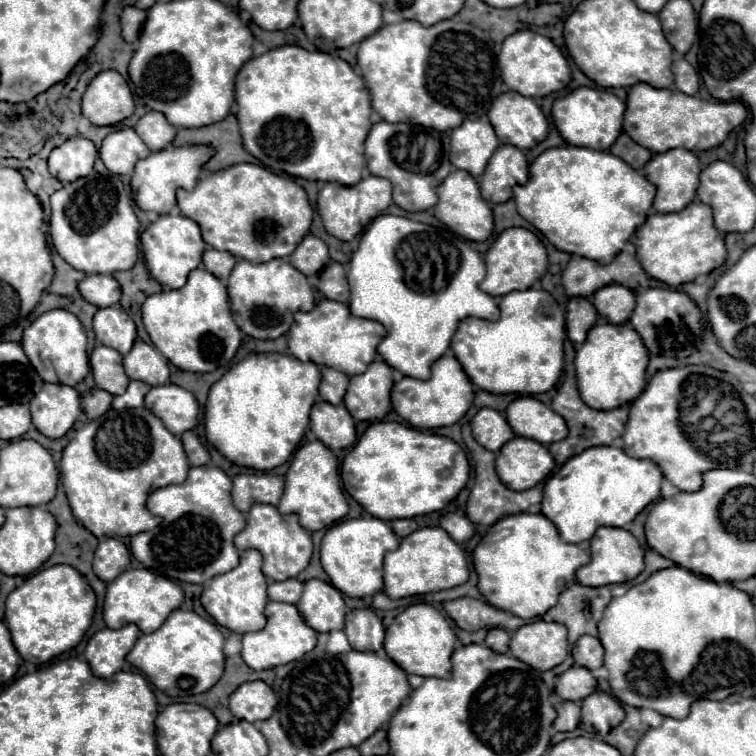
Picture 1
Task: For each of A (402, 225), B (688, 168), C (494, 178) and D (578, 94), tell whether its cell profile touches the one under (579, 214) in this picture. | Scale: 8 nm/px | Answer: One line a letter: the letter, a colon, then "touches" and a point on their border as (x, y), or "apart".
A: apart
B: touches (652, 185)
C: touches (521, 183)
D: touches (586, 147)

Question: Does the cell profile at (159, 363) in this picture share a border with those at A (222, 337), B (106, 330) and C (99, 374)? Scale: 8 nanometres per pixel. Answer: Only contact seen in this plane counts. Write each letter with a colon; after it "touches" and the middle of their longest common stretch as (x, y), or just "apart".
A: touches (160, 352)
B: touches (131, 347)
C: touches (124, 369)

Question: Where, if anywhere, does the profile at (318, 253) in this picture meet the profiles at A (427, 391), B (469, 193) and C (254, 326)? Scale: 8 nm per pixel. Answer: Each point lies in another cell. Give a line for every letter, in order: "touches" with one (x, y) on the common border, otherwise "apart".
A: apart
B: apart
C: touches (297, 269)

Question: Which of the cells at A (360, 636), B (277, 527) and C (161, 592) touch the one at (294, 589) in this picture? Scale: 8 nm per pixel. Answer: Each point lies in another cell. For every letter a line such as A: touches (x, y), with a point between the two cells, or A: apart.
A: apart
B: touches (283, 580)
C: apart

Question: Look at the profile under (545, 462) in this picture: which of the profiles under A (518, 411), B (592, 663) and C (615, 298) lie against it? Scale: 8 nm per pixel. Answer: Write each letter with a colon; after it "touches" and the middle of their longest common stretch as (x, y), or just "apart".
A: touches (532, 439)
B: apart
C: apart

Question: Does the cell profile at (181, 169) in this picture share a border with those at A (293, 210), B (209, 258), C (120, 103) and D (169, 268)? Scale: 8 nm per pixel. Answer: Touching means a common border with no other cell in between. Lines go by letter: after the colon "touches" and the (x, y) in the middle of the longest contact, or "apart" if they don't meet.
A: touches (185, 189)
B: apart
C: apart
D: touches (163, 214)

